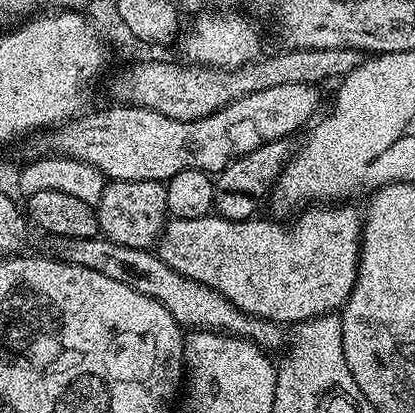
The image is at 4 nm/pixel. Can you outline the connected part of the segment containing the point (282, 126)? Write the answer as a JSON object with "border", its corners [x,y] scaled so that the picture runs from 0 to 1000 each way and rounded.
{"border":[[[672,203],[665,211],[631,215],[629,223],[602,225],[554,247],[542,262],[465,293],[417,291],[393,274],[369,271],[345,257],[277,257],[229,271],[207,274],[183,288],[106,322],[94,344],[96,366],[123,378],[205,387],[224,397],[251,429],[270,438],[306,436],[373,436],[400,441],[427,416],[441,412],[480,412],[506,421],[525,421],[561,387],[576,385],[600,368],[636,354],[648,344],[670,344],[699,332],[730,300],[740,298],[759,276],[771,247],[771,218],[754,203]]]}

